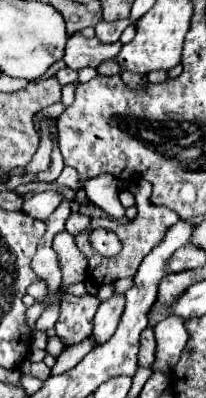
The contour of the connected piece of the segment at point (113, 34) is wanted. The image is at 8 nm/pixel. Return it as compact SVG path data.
M128 16L126 20L120 20L120 22L100 22L100 26L96 26L96 38L102 42L102 44L112 44L112 42L118 42L120 34L124 32L126 26L130 26L134 20L134 16Z

